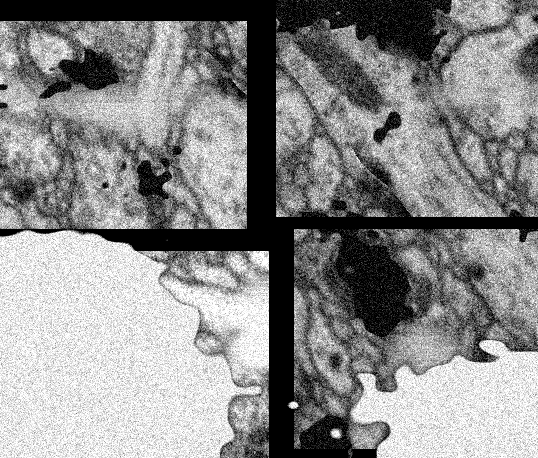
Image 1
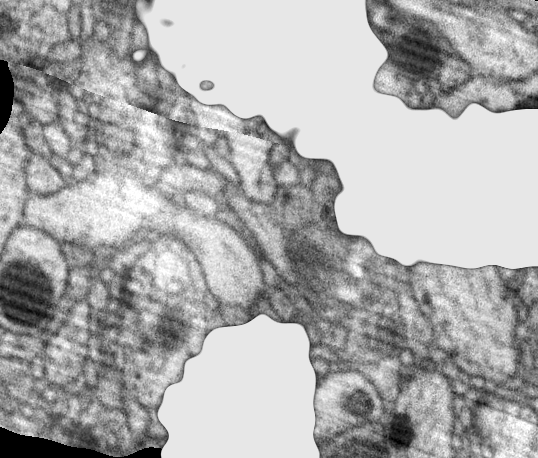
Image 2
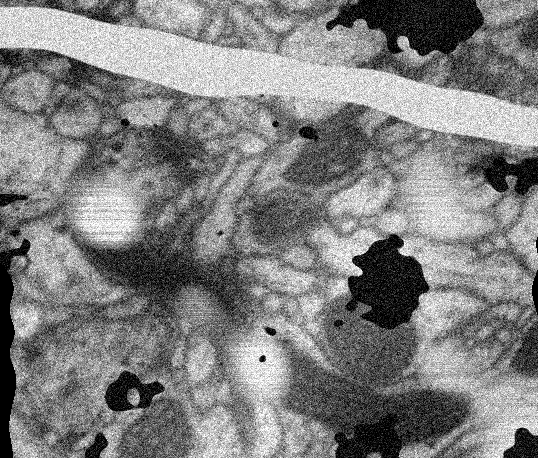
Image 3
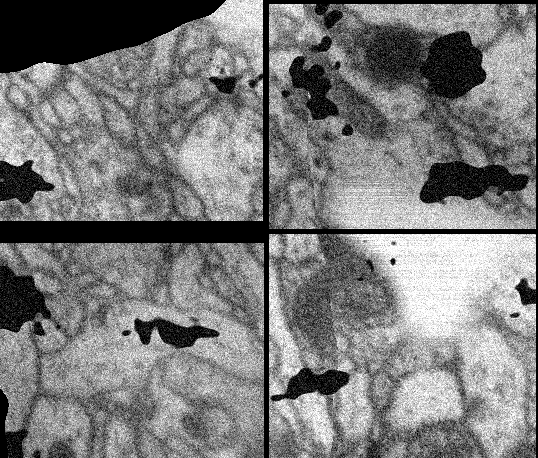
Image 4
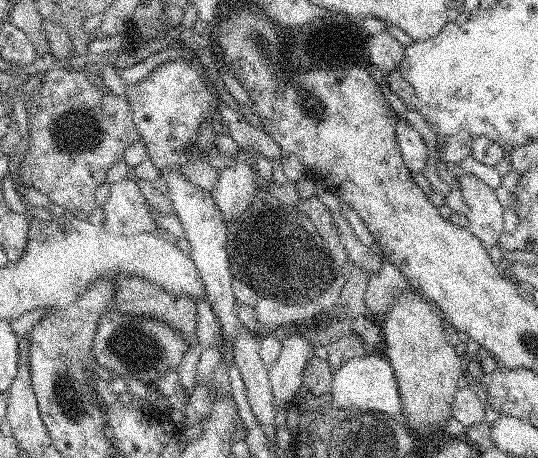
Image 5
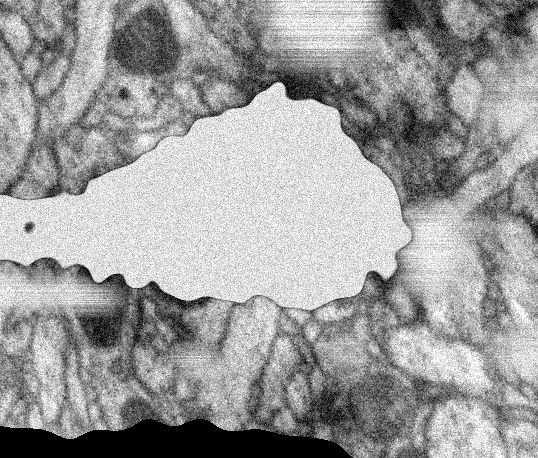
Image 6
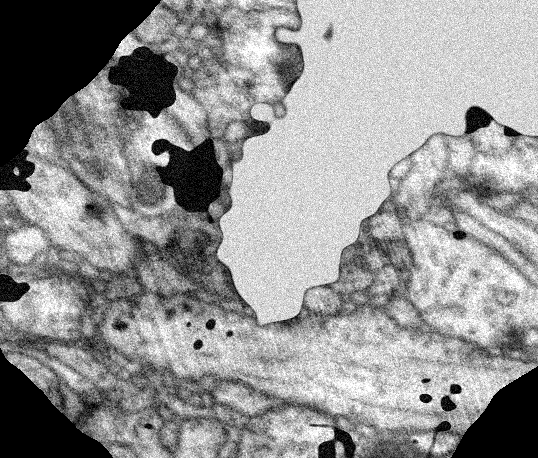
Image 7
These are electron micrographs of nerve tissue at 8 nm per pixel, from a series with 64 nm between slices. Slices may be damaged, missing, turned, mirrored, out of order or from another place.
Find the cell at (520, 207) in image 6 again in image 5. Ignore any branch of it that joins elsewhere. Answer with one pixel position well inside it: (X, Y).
(484, 216)

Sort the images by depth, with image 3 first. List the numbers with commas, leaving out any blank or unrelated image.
3, 6, 5, 4, 1, 2, 7

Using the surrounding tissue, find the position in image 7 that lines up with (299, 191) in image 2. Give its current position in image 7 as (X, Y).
(360, 257)

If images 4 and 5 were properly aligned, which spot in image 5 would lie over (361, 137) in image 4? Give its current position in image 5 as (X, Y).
(305, 121)

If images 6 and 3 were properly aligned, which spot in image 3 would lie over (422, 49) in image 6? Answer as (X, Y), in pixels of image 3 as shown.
(116, 151)

